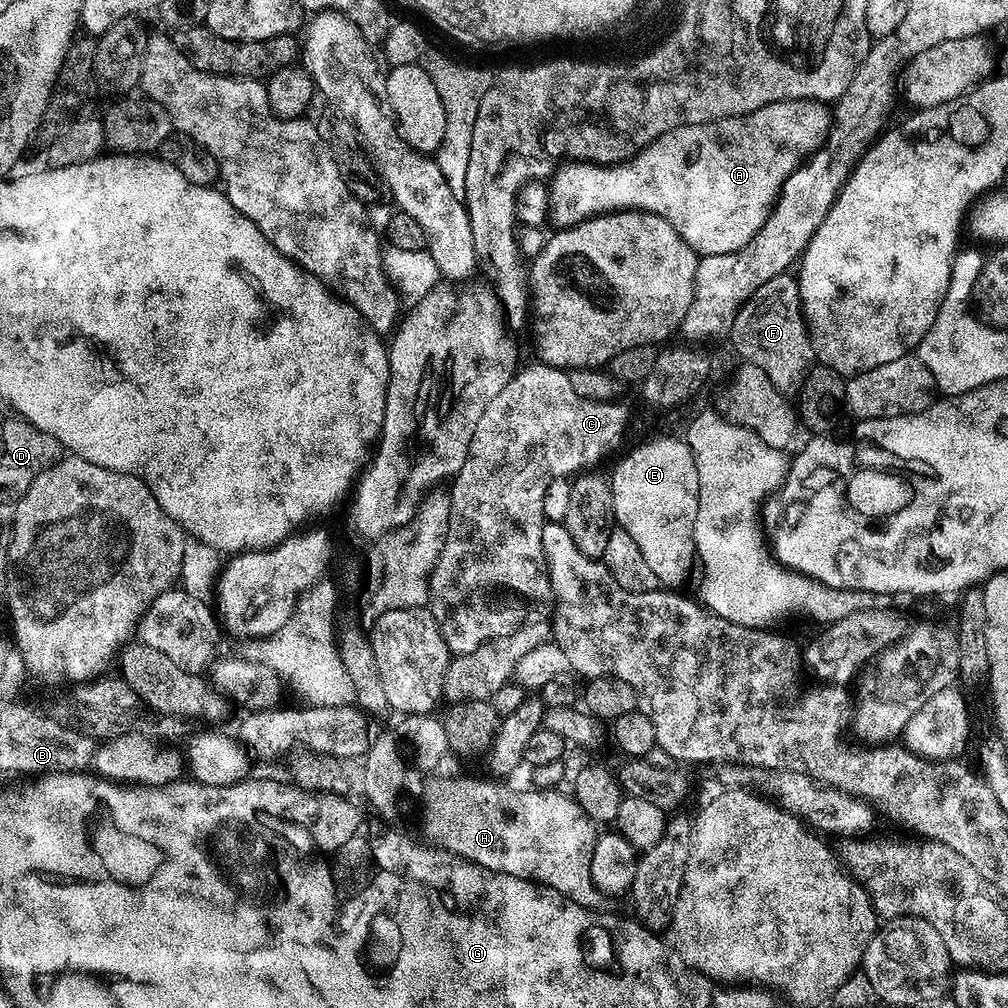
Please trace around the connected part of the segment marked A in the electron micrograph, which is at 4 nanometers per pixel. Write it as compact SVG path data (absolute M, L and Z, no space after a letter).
M783 100L744 116L675 128L649 148L643 148L639 156L611 168L587 162L568 166L564 176L551 183L556 188L624 188L624 196L616 196L617 210L651 210L666 218L701 257L730 254L746 246L750 238L762 230L773 204L780 197L780 187L805 158L812 156L825 143L829 123L830 112L823 103Z

